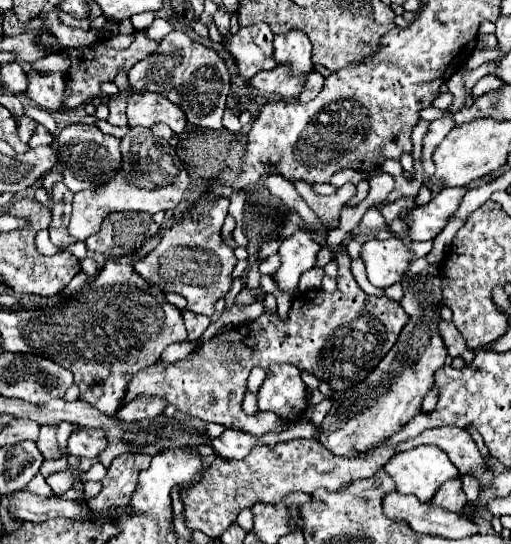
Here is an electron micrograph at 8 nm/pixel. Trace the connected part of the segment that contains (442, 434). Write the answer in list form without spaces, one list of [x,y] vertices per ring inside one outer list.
[[[442,426],[442,428],[432,428],[422,432],[420,436],[398,444],[398,452],[422,446],[422,444],[432,444],[432,446],[440,446],[450,460],[454,462],[456,468],[460,468],[462,474],[474,472],[482,478],[482,482],[490,480],[492,472],[486,472],[482,468],[482,456],[478,452],[478,446],[474,442],[474,438],[470,436],[470,432],[462,430],[462,428],[454,428],[454,426]]]

